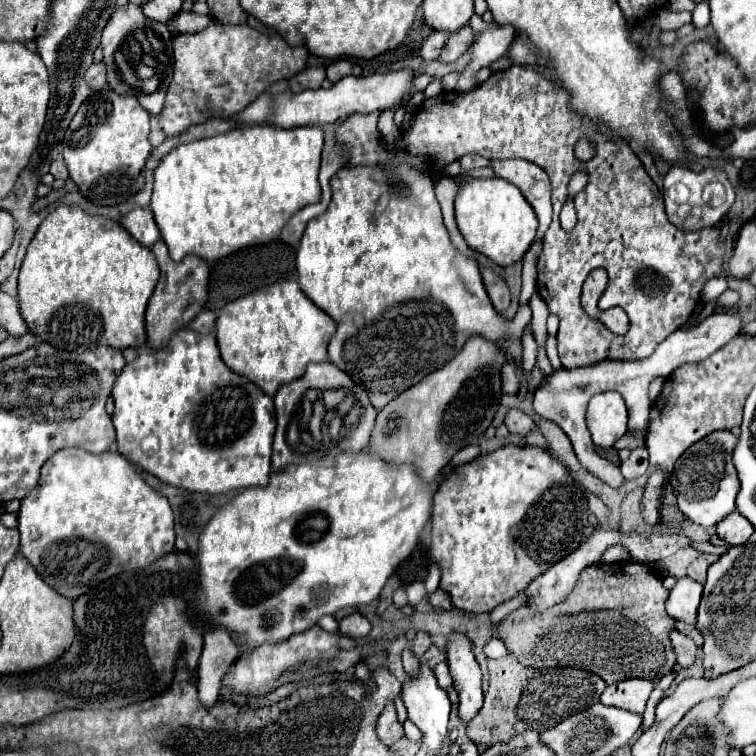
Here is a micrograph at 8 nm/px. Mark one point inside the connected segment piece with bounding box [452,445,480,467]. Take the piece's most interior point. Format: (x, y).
(471, 452)

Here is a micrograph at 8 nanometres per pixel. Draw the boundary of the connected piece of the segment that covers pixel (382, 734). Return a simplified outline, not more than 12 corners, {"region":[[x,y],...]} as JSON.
{"region":[[388,705],[378,719],[378,737],[392,747],[404,737],[396,721],[394,705]]}

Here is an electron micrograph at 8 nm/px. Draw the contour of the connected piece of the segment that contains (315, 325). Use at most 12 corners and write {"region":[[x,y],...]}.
{"region":[[292,279],[228,303],[222,361],[268,397],[328,361],[334,319]]}

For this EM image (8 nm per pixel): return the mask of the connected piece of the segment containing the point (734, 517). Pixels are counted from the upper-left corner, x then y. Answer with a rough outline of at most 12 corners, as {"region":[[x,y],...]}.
{"region":[[738,511],[716,527],[728,545],[744,545],[754,527]]}

